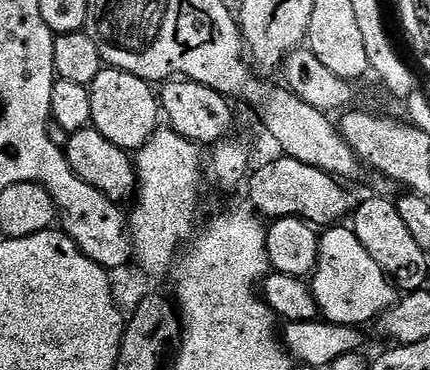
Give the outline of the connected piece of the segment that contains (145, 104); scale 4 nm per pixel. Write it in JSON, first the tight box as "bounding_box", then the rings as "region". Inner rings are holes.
{"bounding_box":[88,67,162,150],"region":[[[111,67],[101,68],[92,81],[88,94],[92,112],[91,128],[110,139],[110,143],[120,149],[140,150],[154,136],[161,124],[162,110],[157,90],[138,75],[130,75],[126,71]]]}

